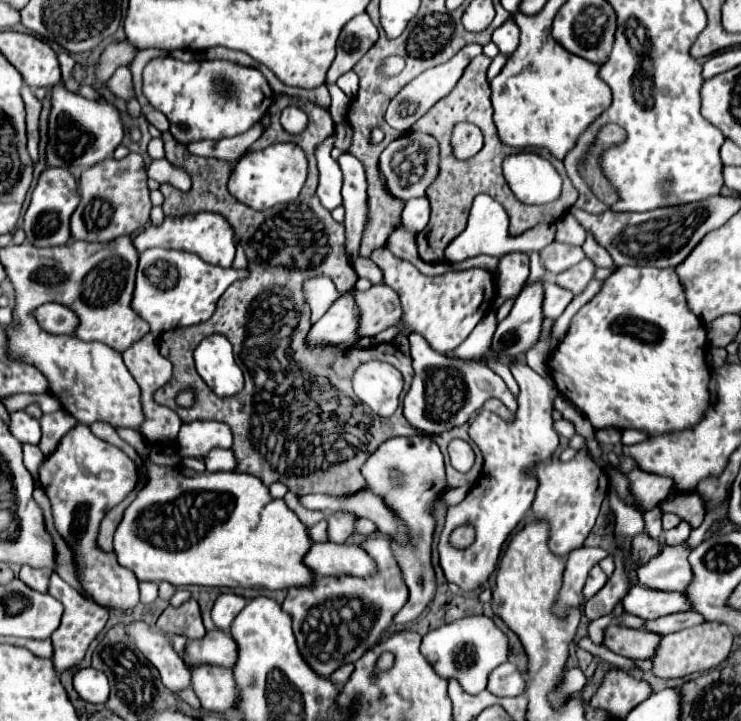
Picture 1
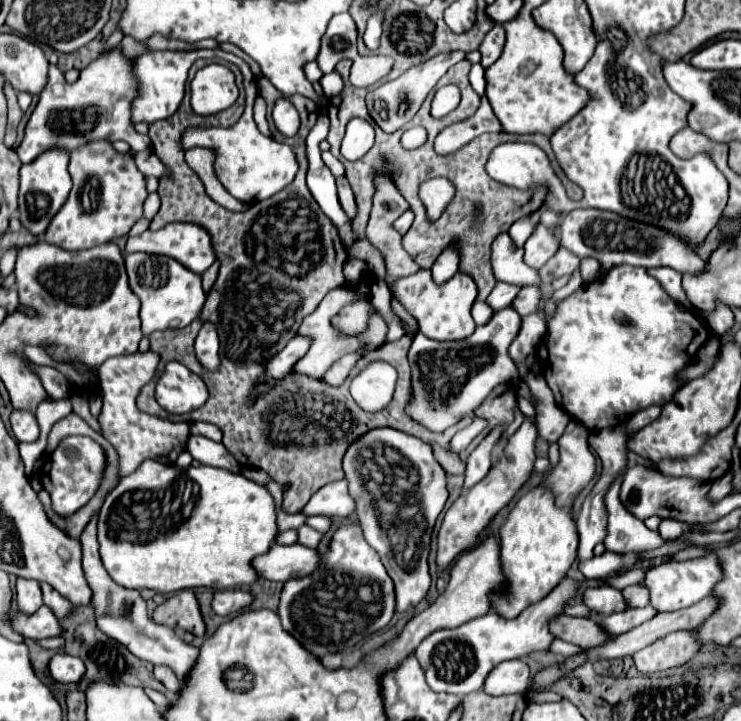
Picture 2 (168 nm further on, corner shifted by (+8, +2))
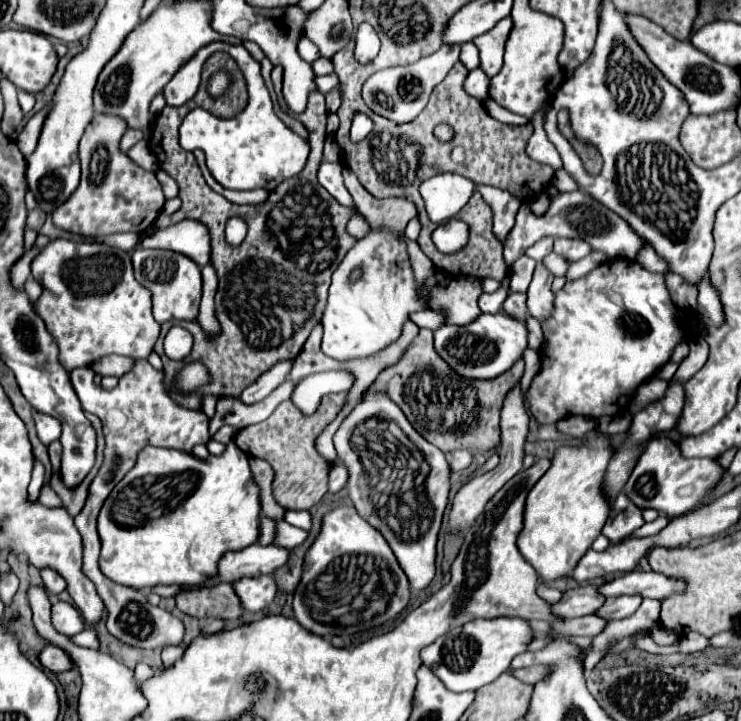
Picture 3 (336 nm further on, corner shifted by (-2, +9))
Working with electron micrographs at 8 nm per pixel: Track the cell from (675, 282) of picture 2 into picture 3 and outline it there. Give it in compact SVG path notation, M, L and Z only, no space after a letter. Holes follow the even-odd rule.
M645 246L639 256L637 262L651 272L659 272L659 274L669 274L671 270L667 270L667 262L663 262L663 258L659 258L659 254L655 254L655 250L651 250L651 246Z

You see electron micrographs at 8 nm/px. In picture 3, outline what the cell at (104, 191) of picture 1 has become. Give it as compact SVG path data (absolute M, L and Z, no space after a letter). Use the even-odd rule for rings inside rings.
M95 114L91 124L87 126L81 142L79 142L79 158L81 158L81 184L75 190L75 194L59 206L59 210L53 212L53 224L65 232L79 234L79 236L109 236L117 232L145 232L153 220L159 216L165 196L161 190L161 184L157 182L153 172L147 172L145 168L137 166L127 154L119 150L119 140L125 134L127 126L121 118L109 116L109 114Z

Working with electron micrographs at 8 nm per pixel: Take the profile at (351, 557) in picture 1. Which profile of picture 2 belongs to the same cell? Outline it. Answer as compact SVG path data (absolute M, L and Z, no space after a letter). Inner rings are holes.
M273 545L263 555L257 555L251 561L259 579L269 581L289 581L293 577L309 575L319 565L319 555L315 549L305 549L303 545Z

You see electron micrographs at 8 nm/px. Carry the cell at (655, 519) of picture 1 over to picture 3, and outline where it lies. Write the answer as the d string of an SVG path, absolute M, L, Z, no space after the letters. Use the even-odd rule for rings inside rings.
M657 436L645 446L635 470L629 476L623 492L639 508L655 508L667 516L681 516L699 506L721 482L721 464L713 458L683 458L679 448L669 438Z

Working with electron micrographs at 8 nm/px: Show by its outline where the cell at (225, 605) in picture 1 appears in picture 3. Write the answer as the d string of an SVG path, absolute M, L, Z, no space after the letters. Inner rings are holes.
M257 576L257 578L239 578L233 584L235 594L241 600L241 606L249 612L259 612L263 608L267 608L277 592L277 584L275 578L269 576Z

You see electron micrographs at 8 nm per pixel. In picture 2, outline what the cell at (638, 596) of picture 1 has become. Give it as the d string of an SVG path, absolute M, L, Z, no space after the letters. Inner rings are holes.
M609 585L587 587L583 591L583 605L597 615L611 615L625 609L625 605L621 605L621 591Z

